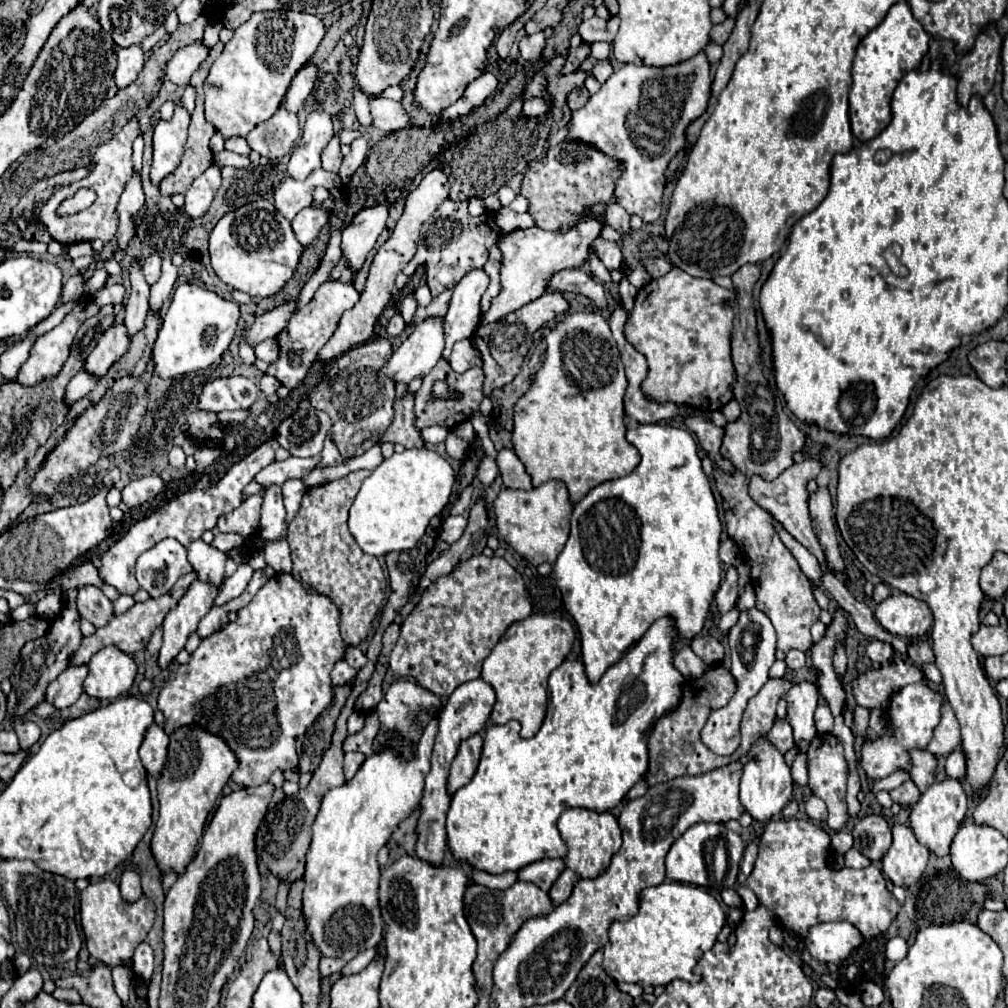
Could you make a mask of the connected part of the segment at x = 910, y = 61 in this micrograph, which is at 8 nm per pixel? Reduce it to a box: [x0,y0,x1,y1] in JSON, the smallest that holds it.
[849,3,929,141]

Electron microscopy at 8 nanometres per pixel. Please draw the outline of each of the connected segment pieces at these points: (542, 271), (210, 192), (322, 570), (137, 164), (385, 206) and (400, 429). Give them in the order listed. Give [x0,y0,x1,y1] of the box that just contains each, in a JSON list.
[[481,213,603,325],[185,165,221,219],[287,471,387,645],[133,135,144,174],[341,187,403,269],[381,383,423,449]]

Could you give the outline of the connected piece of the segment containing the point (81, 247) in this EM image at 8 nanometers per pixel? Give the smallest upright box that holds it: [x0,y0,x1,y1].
[69,243,103,269]

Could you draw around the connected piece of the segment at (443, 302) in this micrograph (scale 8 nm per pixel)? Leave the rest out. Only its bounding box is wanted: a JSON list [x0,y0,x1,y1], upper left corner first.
[415,289,453,321]

